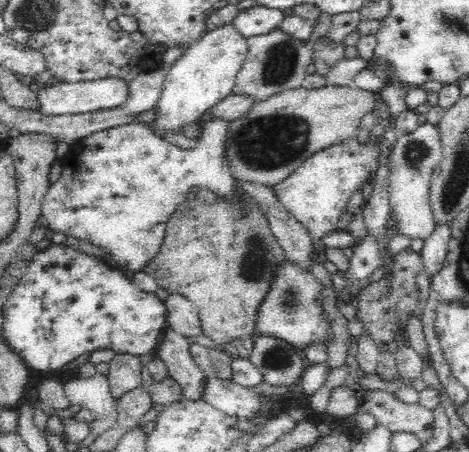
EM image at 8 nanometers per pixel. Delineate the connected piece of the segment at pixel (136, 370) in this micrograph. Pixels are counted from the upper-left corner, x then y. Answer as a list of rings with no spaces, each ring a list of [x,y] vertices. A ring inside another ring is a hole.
[[[114,354],[109,361],[110,393],[114,399],[119,399],[126,391],[142,386],[142,364],[148,363],[146,355],[134,356],[133,354]]]

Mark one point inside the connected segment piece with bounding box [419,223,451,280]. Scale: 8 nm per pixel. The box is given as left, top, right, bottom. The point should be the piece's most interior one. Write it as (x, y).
(436, 247)

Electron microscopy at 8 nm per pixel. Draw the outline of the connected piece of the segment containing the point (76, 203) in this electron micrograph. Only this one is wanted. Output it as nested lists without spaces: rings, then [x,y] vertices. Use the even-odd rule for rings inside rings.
[[[224,119],[203,120],[201,123],[202,130],[200,132],[200,135],[197,138],[197,143],[193,149],[182,149],[181,147],[172,145],[172,143],[169,143],[164,138],[155,135],[152,129],[144,125],[144,122],[121,124],[120,126],[117,126],[114,128],[107,128],[106,130],[95,132],[94,134],[89,134],[88,136],[85,136],[84,138],[77,140],[72,145],[69,145],[69,151],[64,156],[62,156],[61,158],[58,158],[58,161],[60,161],[62,165],[62,176],[60,176],[60,179],[57,182],[54,182],[54,184],[50,186],[50,189],[47,191],[47,194],[44,195],[44,201],[42,202],[42,205],[41,205],[41,214],[42,216],[44,216],[44,219],[46,220],[46,226],[52,230],[55,230],[56,232],[61,232],[63,234],[66,234],[67,236],[74,236],[90,244],[94,244],[98,248],[102,248],[105,252],[108,252],[109,255],[112,256],[112,262],[114,267],[120,266],[120,268],[124,268],[124,270],[128,268],[130,272],[138,272],[138,271],[142,271],[143,268],[145,267],[145,264],[152,261],[152,258],[154,258],[154,256],[157,256],[159,254],[159,250],[161,248],[162,242],[164,241],[164,238],[165,238],[165,232],[168,226],[168,222],[171,220],[172,216],[174,215],[174,212],[177,210],[177,207],[181,203],[184,203],[187,200],[189,189],[191,189],[192,187],[206,189],[210,192],[214,192],[216,195],[220,196],[221,198],[227,198],[227,200],[229,200],[229,202],[233,202],[233,204],[234,202],[237,202],[237,204],[241,204],[241,214],[243,214],[243,216],[246,216],[246,205],[244,205],[244,203],[240,203],[240,195],[238,195],[238,192],[241,192],[241,194],[246,194],[246,193],[244,193],[244,191],[236,187],[236,182],[235,182],[236,179],[232,177],[232,172],[230,170],[230,163],[228,163],[228,159],[226,158],[226,134],[228,132],[228,124],[229,124],[229,121],[225,121]]]

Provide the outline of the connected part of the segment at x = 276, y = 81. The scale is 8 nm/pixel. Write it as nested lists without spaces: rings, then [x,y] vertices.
[[[278,29],[247,38],[248,54],[235,78],[233,94],[251,96],[263,101],[284,90],[297,89],[307,77],[306,68],[313,62],[308,42],[295,39]]]

